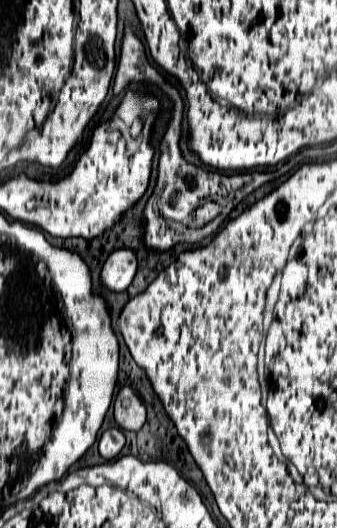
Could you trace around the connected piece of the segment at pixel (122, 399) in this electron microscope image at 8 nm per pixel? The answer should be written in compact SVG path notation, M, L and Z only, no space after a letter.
M124 386L114 400L114 418L120 428L138 432L146 422L146 406L142 398L130 388Z

